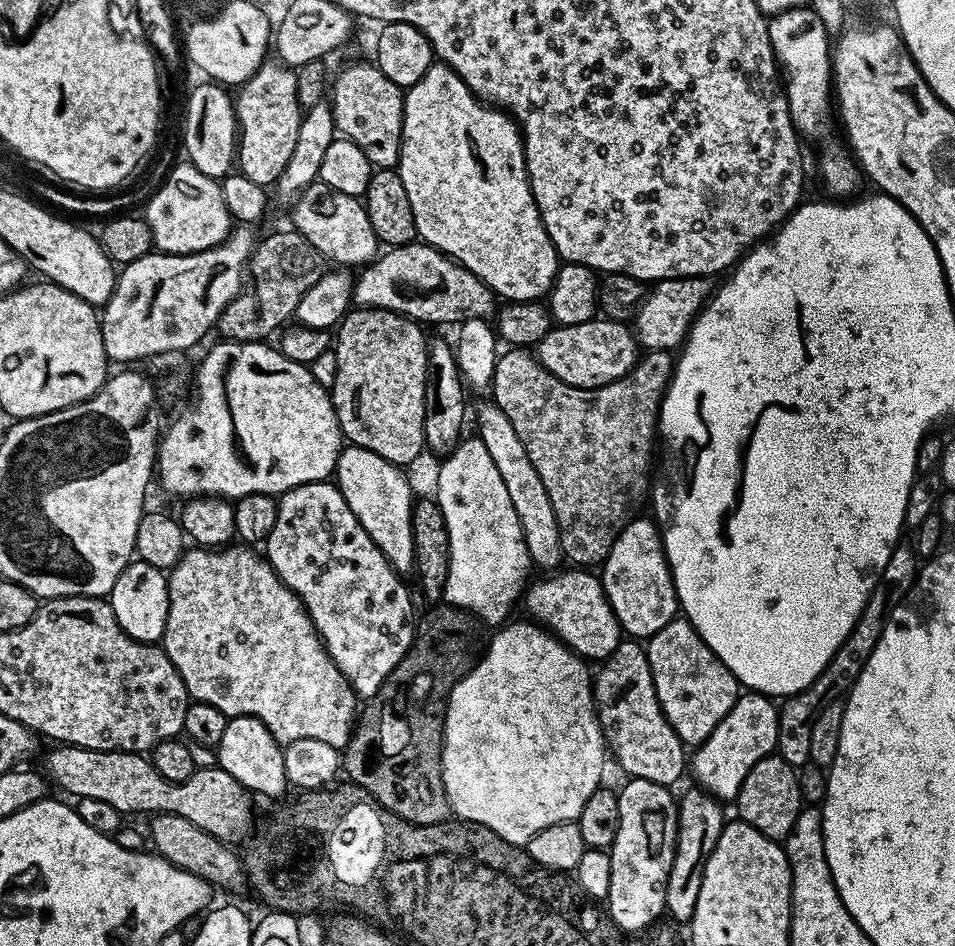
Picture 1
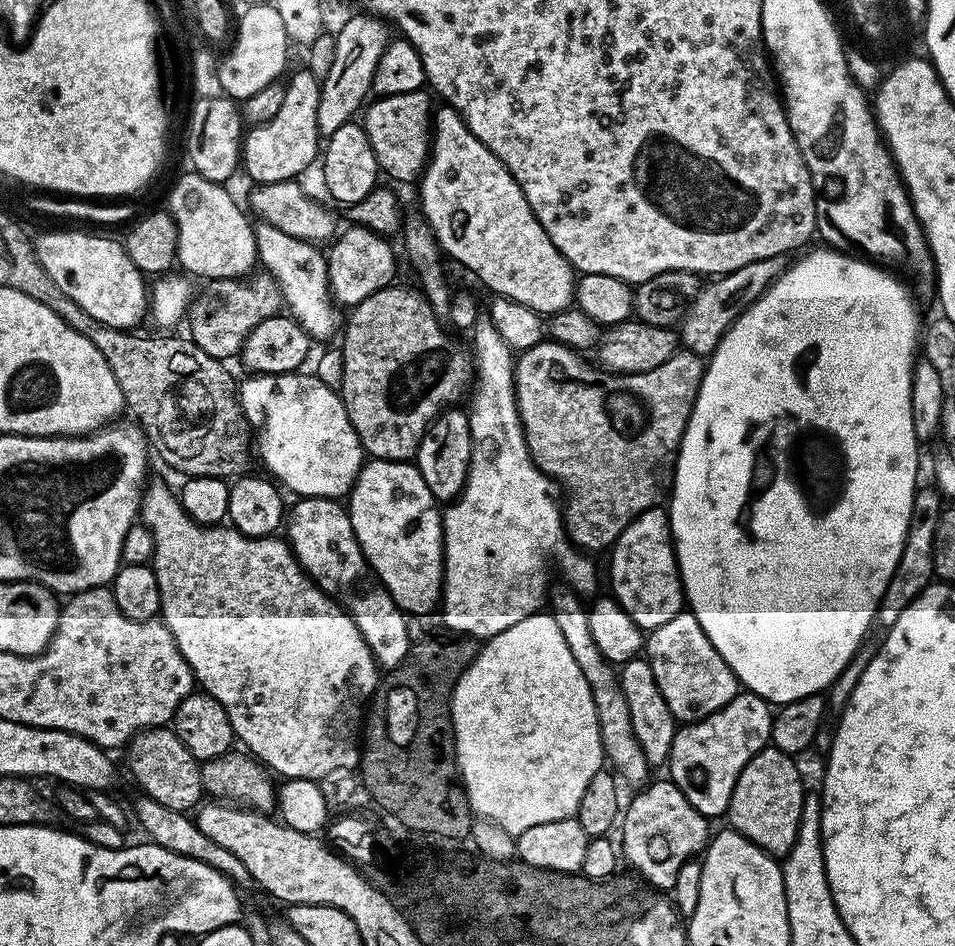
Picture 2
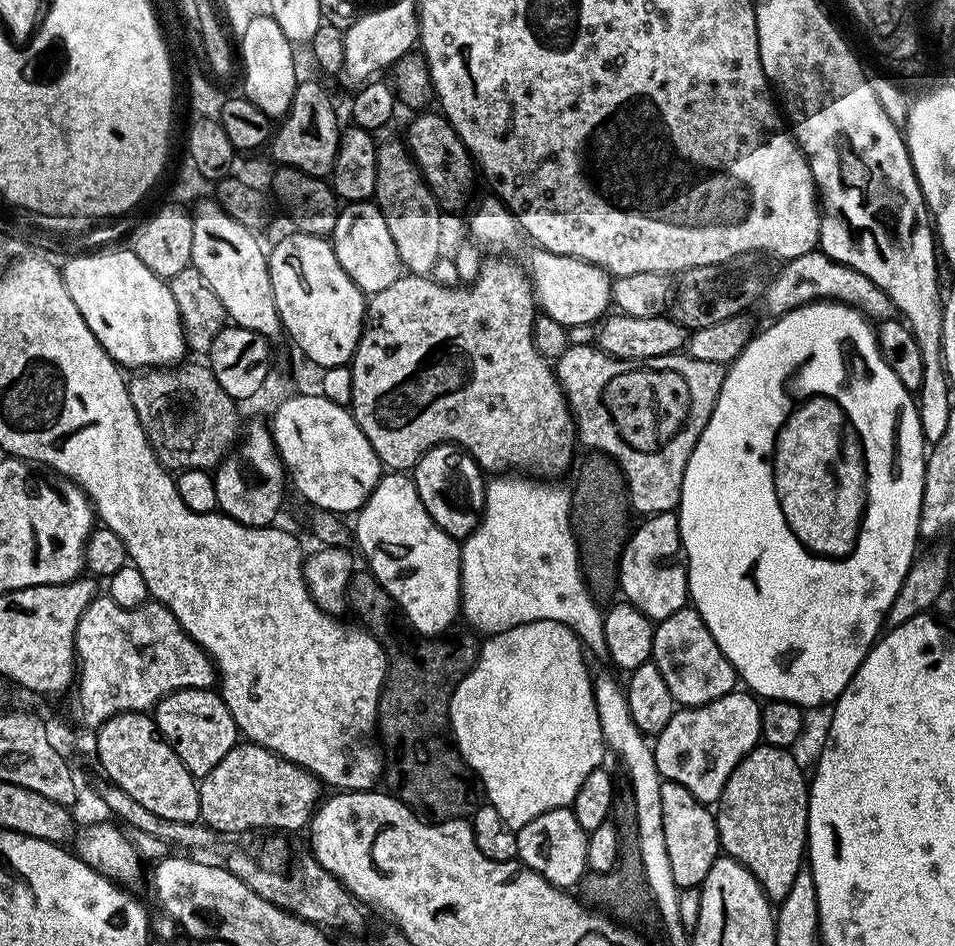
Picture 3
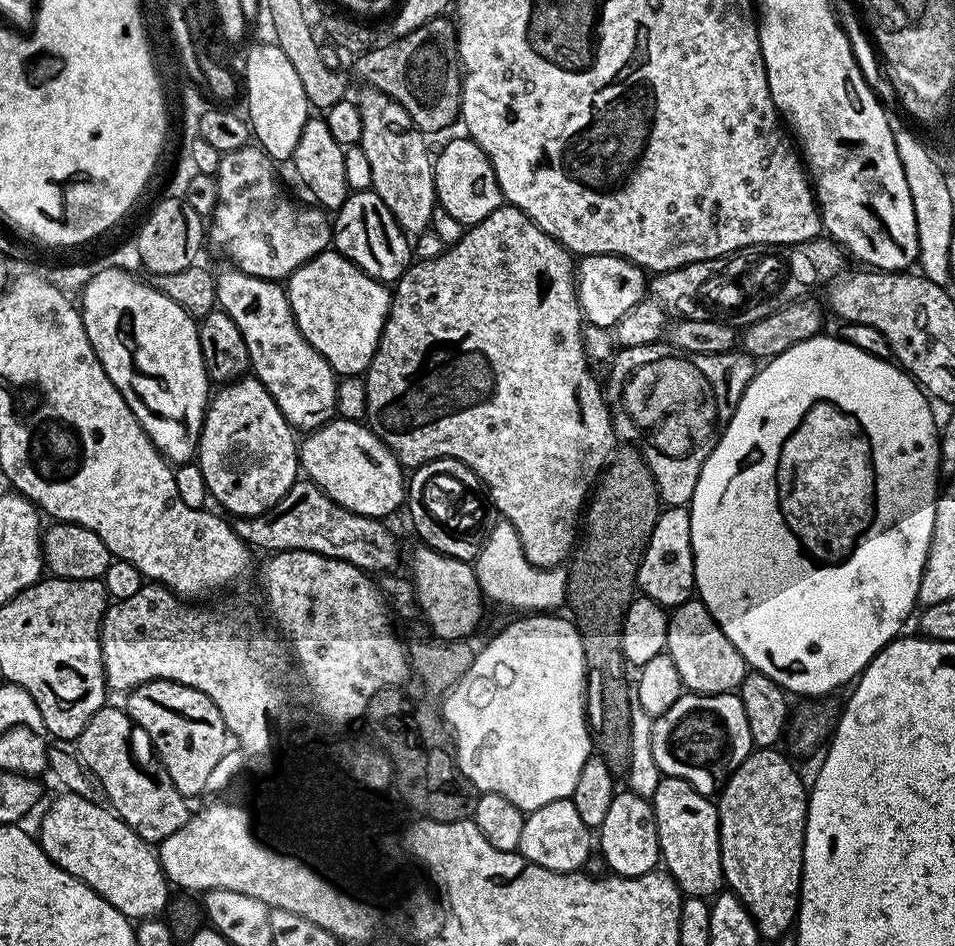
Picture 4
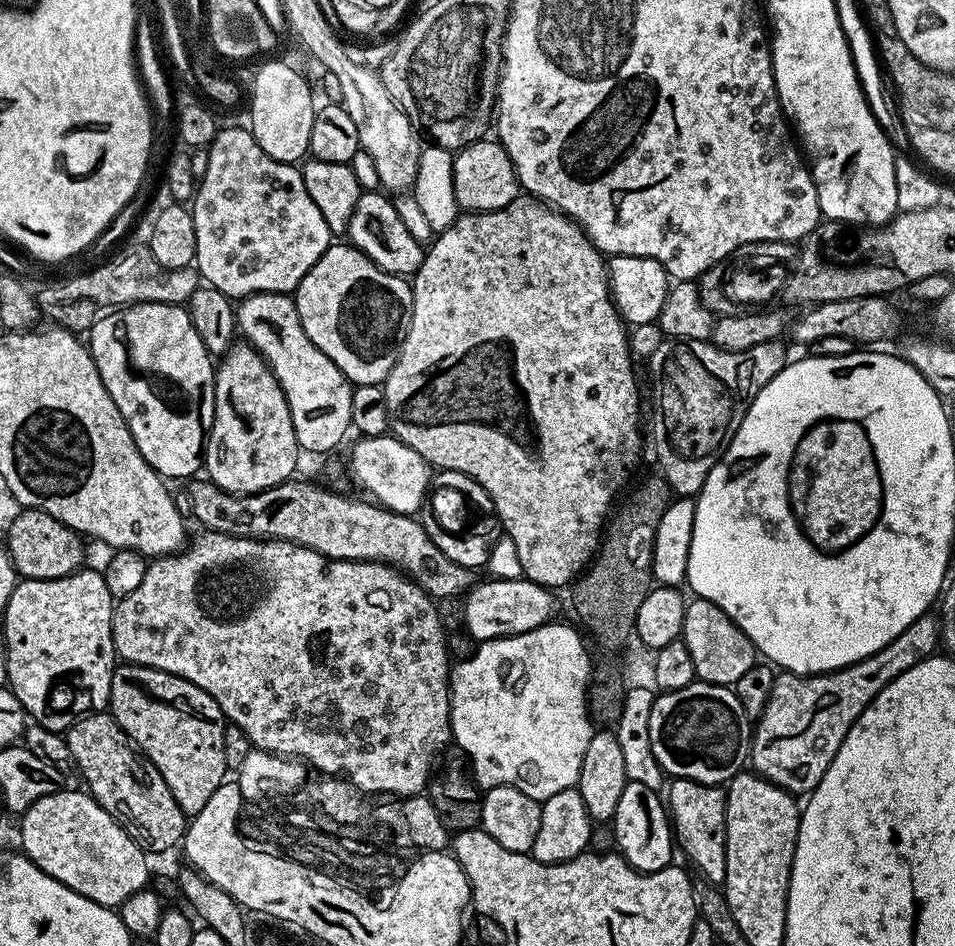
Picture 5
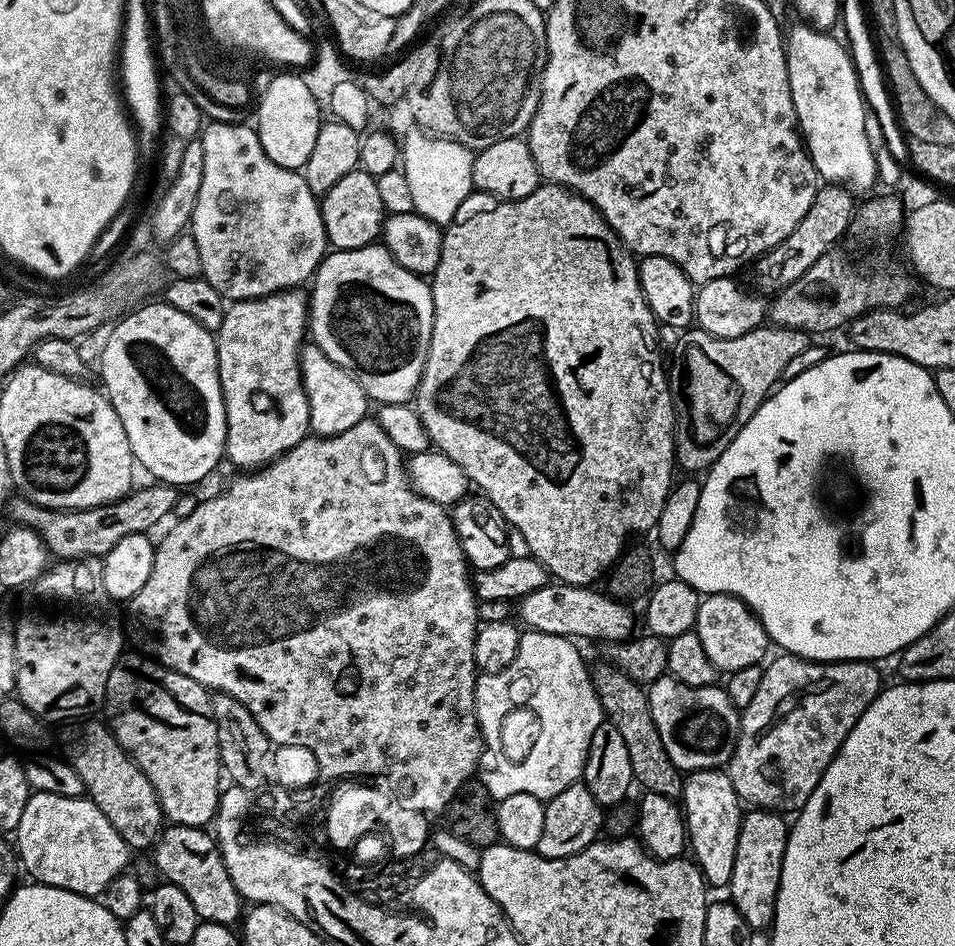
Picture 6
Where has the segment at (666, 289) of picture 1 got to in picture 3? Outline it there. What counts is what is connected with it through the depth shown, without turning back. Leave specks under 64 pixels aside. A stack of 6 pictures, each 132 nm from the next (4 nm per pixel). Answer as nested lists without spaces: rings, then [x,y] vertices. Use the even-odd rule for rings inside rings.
[[[822,251],[807,252],[793,260],[783,261],[780,273],[767,281],[762,295],[762,304],[768,307],[769,317],[783,316],[785,312],[801,308],[807,304],[815,304],[818,300],[835,300],[838,304],[848,304],[857,308],[869,318],[888,318],[893,315],[894,309],[888,295],[866,274],[858,274],[850,266],[846,266]]]

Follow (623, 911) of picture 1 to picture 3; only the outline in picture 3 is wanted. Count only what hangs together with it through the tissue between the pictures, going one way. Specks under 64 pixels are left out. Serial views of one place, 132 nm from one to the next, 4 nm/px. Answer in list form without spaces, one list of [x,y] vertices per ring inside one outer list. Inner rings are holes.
[[[673,780],[663,781],[661,794],[666,852],[669,854],[674,882],[680,890],[699,888],[704,883],[706,874],[710,874],[710,866],[714,866],[716,857],[722,852],[713,809],[698,798],[694,798],[694,794],[686,790],[686,786]]]

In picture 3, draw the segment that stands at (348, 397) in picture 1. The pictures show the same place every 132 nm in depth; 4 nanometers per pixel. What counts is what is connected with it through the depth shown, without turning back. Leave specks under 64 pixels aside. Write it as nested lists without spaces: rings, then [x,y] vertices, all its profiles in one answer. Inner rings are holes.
[[[488,258],[483,261],[480,265],[480,273],[476,280],[471,281],[470,286],[457,286],[451,288],[450,286],[439,285],[438,282],[432,280],[431,275],[413,275],[413,274],[402,274],[394,282],[390,282],[390,286],[386,286],[386,290],[378,290],[377,292],[371,293],[367,297],[366,307],[364,309],[364,329],[360,335],[360,341],[358,346],[354,350],[350,361],[350,367],[352,369],[352,377],[354,378],[354,394],[352,395],[352,402],[350,405],[350,411],[352,416],[358,422],[358,426],[362,430],[362,434],[366,434],[366,438],[370,442],[370,446],[374,446],[374,454],[378,454],[381,465],[385,469],[393,472],[407,473],[409,470],[415,469],[416,463],[420,460],[420,455],[423,452],[428,452],[434,446],[439,444],[457,444],[459,448],[463,448],[464,451],[469,452],[474,457],[477,464],[480,465],[481,469],[488,474],[504,474],[509,470],[515,470],[520,474],[531,474],[536,478],[560,478],[564,471],[572,464],[572,455],[575,454],[576,448],[578,449],[578,437],[576,435],[576,426],[572,419],[572,410],[568,407],[568,401],[564,398],[564,392],[560,388],[560,383],[556,377],[553,365],[548,364],[548,360],[544,356],[540,356],[540,352],[536,349],[536,340],[532,337],[532,331],[536,328],[536,312],[538,316],[538,305],[536,303],[535,295],[532,291],[532,281],[526,271],[523,263],[515,264],[515,259],[512,258]]]

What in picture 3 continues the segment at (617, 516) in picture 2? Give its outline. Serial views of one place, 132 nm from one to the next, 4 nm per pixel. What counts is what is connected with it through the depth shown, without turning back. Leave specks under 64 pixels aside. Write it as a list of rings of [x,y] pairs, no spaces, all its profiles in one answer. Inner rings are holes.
[[[573,344],[565,347],[554,371],[576,426],[576,435],[585,449],[605,452],[619,464],[628,483],[628,503],[631,511],[644,512],[645,517],[658,512],[676,512],[682,498],[682,478],[686,462],[710,422],[710,414],[722,390],[725,369],[718,362],[698,362],[687,354],[659,356],[645,360],[619,360],[607,356],[592,344]]]

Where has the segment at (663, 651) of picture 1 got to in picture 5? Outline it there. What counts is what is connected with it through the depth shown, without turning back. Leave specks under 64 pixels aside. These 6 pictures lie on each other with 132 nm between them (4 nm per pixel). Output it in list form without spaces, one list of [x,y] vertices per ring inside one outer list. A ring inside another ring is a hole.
[[[692,598],[687,601],[682,639],[686,650],[690,650],[696,680],[706,684],[734,686],[738,678],[742,678],[742,674],[746,674],[746,670],[750,670],[758,662],[756,647],[752,645],[748,635],[709,600]]]

